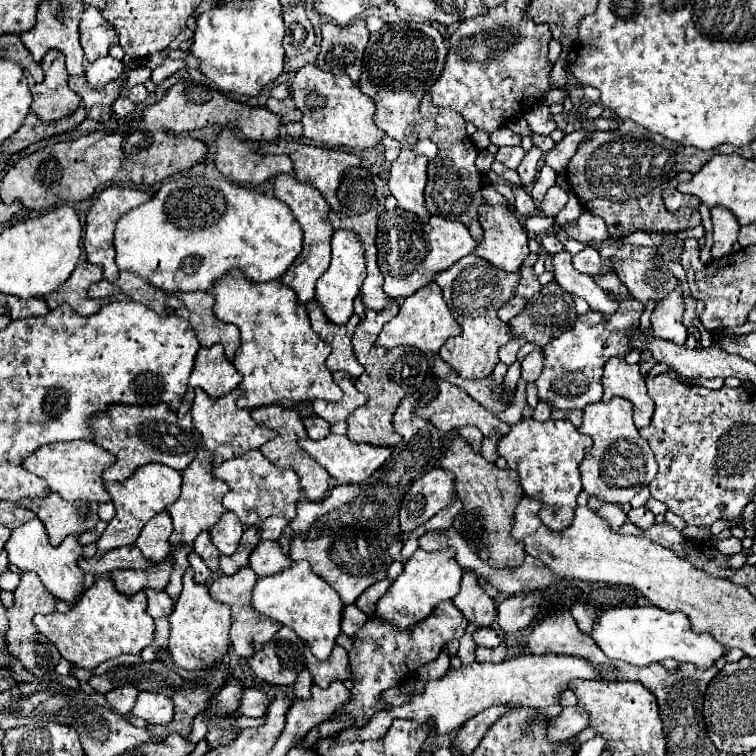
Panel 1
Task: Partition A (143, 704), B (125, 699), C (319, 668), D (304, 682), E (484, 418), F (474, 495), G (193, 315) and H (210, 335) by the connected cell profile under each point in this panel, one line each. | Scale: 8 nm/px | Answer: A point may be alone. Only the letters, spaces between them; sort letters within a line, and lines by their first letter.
A
B
C
D
E
F
G H

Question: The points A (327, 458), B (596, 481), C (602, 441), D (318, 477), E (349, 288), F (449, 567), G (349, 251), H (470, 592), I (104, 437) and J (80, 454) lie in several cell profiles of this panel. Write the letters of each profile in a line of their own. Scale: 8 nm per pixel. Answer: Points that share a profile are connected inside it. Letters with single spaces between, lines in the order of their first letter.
A
B C
D
E G
F
H
I
J

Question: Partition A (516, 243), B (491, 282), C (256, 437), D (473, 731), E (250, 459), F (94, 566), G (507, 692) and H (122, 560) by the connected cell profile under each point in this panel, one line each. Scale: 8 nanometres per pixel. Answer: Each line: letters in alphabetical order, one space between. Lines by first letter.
A
B
C
D
E
F H
G

